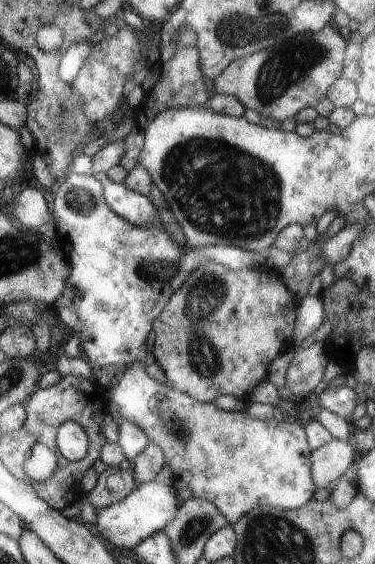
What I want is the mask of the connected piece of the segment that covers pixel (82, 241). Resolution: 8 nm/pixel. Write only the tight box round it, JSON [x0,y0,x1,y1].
[51,170,246,377]

